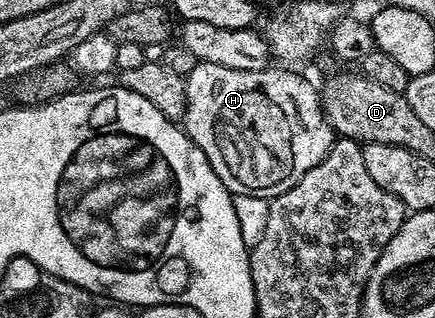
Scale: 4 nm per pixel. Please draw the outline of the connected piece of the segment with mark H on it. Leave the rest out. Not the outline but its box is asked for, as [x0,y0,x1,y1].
[182,61,337,199]

